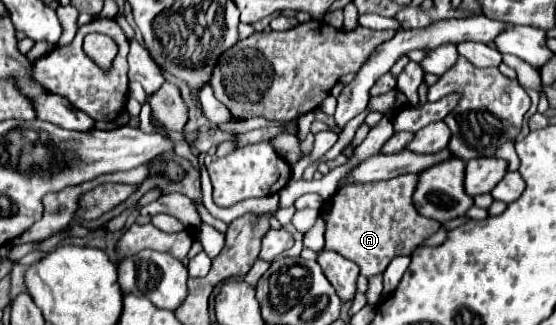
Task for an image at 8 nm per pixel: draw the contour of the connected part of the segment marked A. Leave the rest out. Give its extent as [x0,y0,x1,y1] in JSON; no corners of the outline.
[324,174,440,278]

